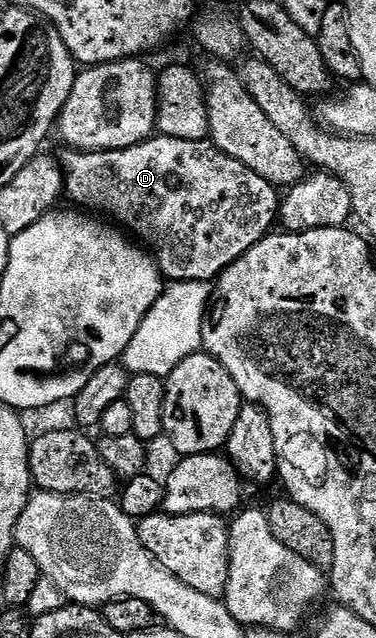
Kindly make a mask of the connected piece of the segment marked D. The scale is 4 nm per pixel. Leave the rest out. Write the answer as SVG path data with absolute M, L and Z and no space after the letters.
M154 135L150 137L148 141L142 141L140 145L132 145L129 149L65 151L65 154L60 154L59 164L65 174L64 196L66 198L70 197L70 199L77 204L74 206L80 207L82 210L92 211L97 215L110 213L110 215L114 217L112 220L116 222L118 226L128 230L128 232L148 250L153 260L156 261L157 266L161 269L162 278L169 283L174 281L212 282L214 279L220 277L228 265L235 263L247 250L251 247L255 247L255 243L262 241L270 230L274 228L275 222L279 217L278 190L267 179L263 179L263 175L255 175L255 171L251 171L243 163L231 159L223 151L219 151L216 145L210 143L208 140L188 141L187 139L175 139L174 137Z

